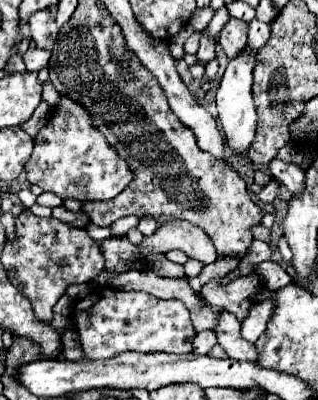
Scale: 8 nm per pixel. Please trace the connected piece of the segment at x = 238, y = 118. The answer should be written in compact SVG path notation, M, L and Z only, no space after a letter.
M246 48L246 52L242 52L240 58L228 62L220 88L216 92L216 106L226 136L226 144L232 148L236 156L244 156L250 150L252 140L256 136L256 108L252 102L252 70L254 70L254 58L250 54L250 48Z

